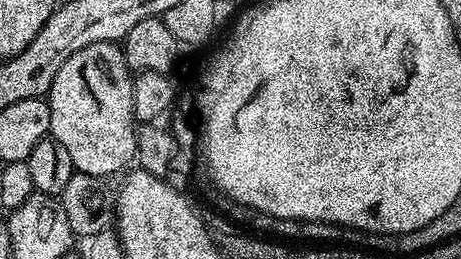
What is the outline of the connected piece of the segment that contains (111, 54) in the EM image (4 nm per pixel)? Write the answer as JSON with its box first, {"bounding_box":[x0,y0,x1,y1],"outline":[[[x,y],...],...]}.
{"bounding_box":[47,40,138,178],"outline":[[[104,40],[91,46],[83,46],[63,66],[59,66],[59,74],[51,82],[51,90],[47,97],[49,105],[49,132],[52,139],[61,143],[67,154],[71,156],[74,169],[83,174],[91,174],[109,178],[112,172],[120,168],[128,169],[134,163],[137,154],[138,125],[133,119],[133,89],[134,73],[127,66],[125,53],[116,43]]]}

